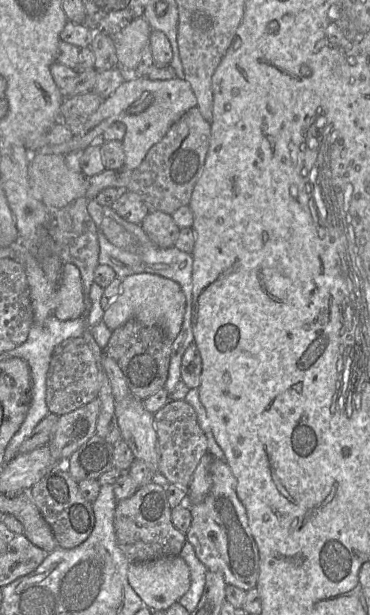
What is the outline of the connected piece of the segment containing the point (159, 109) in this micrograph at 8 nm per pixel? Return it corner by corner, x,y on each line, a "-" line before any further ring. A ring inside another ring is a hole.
137,77
123,82
97,110
86,120
83,129
68,141
43,146
37,152
66,155
75,150
84,150
90,144
98,142
102,133
114,122
122,122
126,132
122,139
125,163
128,168
137,168
150,148
166,134
172,124
178,121
189,109
197,106
197,98
190,83
185,79
150,80
148,77

